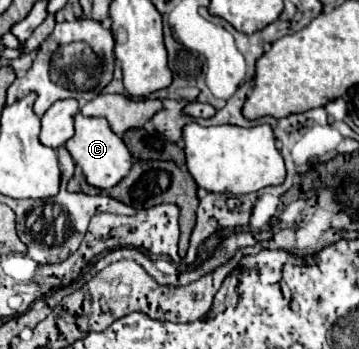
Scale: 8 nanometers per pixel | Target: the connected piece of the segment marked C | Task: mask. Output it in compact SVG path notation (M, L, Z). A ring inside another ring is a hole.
M81 113L75 115L75 135L65 143L67 151L71 153L75 165L81 167L81 171L87 177L87 183L97 189L111 189L115 187L131 169L131 153L121 137L117 137L109 123L99 117L85 117Z

